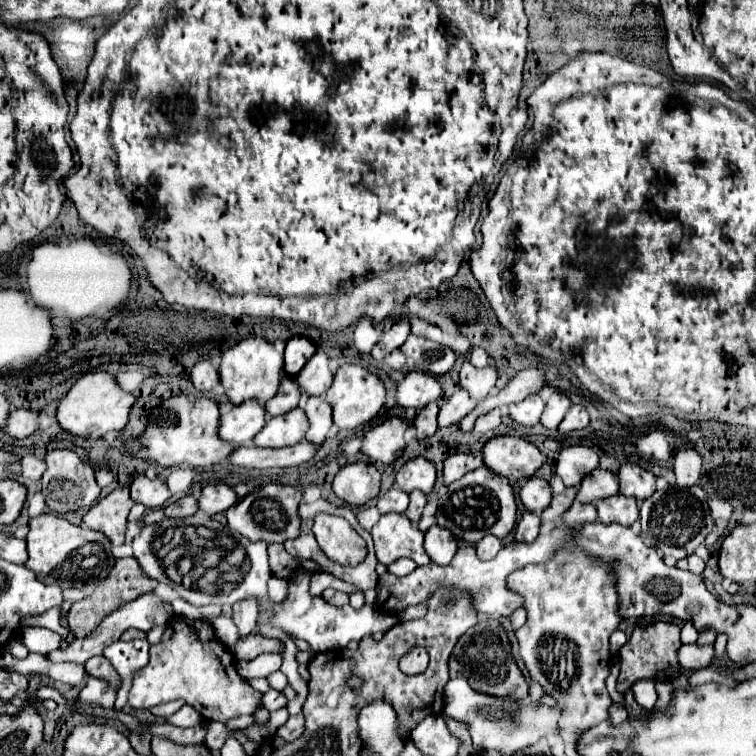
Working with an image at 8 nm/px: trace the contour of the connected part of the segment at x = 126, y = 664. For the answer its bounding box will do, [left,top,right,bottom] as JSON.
[102,641,148,713]

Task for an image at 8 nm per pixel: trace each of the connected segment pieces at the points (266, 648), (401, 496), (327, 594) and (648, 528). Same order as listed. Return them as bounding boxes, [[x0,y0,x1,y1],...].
[[232,633,284,661],[376,487,408,513],[322,589,350,607],[640,487,714,557]]

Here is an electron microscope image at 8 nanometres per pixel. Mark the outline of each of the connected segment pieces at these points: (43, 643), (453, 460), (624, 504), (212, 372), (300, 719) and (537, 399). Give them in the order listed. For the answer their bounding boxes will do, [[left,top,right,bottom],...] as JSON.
[[18,627,62,655],[444,453,482,485],[596,495,638,527],[190,361,218,393],[276,713,304,741],[510,395,544,427]]

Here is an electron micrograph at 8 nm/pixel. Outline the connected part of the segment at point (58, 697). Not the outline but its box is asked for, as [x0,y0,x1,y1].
[35,686,67,705]

